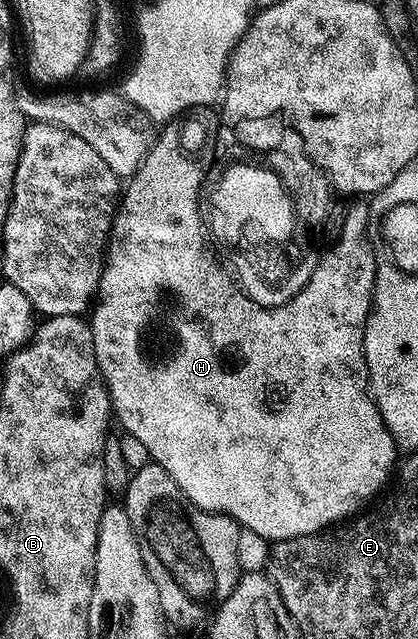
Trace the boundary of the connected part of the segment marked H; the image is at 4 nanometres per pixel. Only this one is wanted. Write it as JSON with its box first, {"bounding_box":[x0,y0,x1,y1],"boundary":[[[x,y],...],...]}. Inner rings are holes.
{"bounding_box":[88,106,400,541],"boundary":[[[213,106],[196,107],[184,115],[179,115],[177,119],[170,120],[157,132],[146,159],[139,165],[138,172],[130,176],[125,184],[124,194],[114,217],[114,225],[110,229],[106,261],[102,264],[98,294],[88,322],[92,329],[92,341],[96,345],[98,368],[102,380],[110,390],[113,414],[117,422],[118,419],[122,422],[121,430],[143,443],[151,460],[159,463],[169,473],[172,481],[176,481],[178,489],[201,511],[216,511],[228,515],[237,521],[239,528],[260,533],[260,537],[267,541],[291,539],[327,530],[357,516],[367,506],[365,503],[389,479],[391,482],[392,472],[400,455],[394,442],[394,434],[386,428],[386,422],[378,412],[374,396],[370,393],[370,374],[364,357],[364,329],[366,318],[372,310],[374,282],[380,266],[374,254],[374,247],[370,243],[372,211],[369,211],[362,201],[349,204],[345,208],[341,232],[330,248],[335,247],[323,259],[321,256],[317,260],[308,283],[287,303],[259,310],[258,305],[254,307],[254,303],[242,299],[242,295],[237,292],[239,284],[230,275],[231,280],[226,276],[225,269],[214,260],[215,252],[210,247],[211,252],[206,248],[208,235],[204,230],[200,196],[209,176],[210,164],[216,159],[214,150],[218,147],[218,119],[220,120],[219,112]]]}

